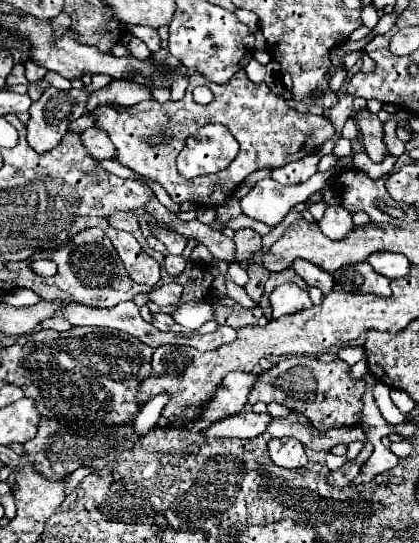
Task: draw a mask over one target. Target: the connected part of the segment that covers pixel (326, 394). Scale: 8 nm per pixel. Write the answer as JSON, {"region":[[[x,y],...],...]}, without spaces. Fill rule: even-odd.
{"region":[[[292,356],[280,360],[274,368],[258,374],[258,380],[248,396],[248,404],[274,402],[274,400],[288,404],[294,412],[308,416],[320,432],[326,432],[330,428],[360,424],[362,394],[366,390],[368,390],[366,380],[352,378],[350,366],[340,358],[324,364],[310,356]]]}

